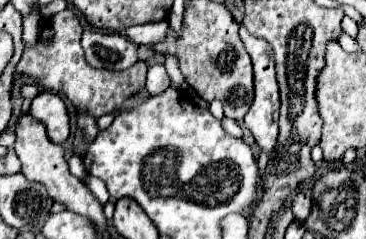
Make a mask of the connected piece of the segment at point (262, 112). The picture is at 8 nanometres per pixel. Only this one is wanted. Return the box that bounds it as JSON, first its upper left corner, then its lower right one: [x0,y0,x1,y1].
[240,26,280,152]

